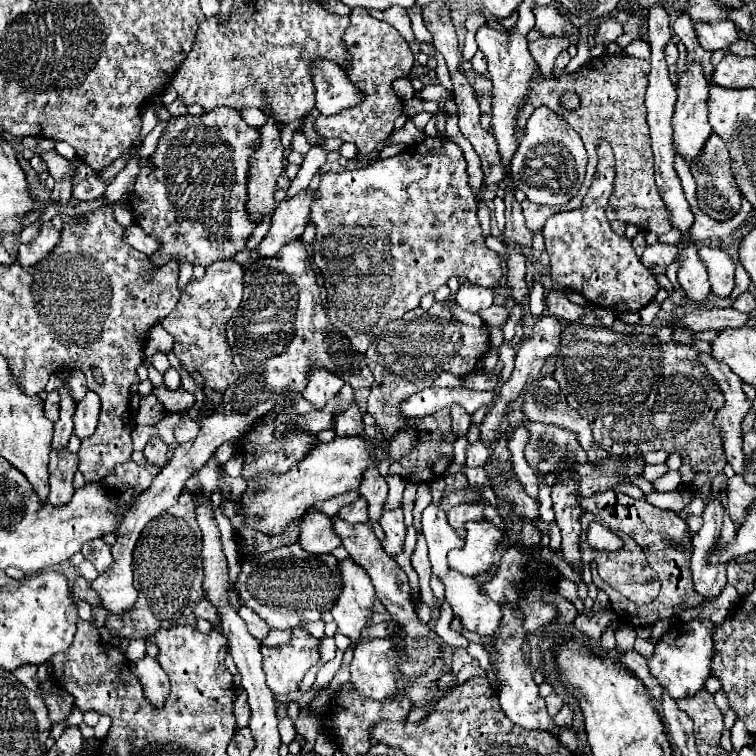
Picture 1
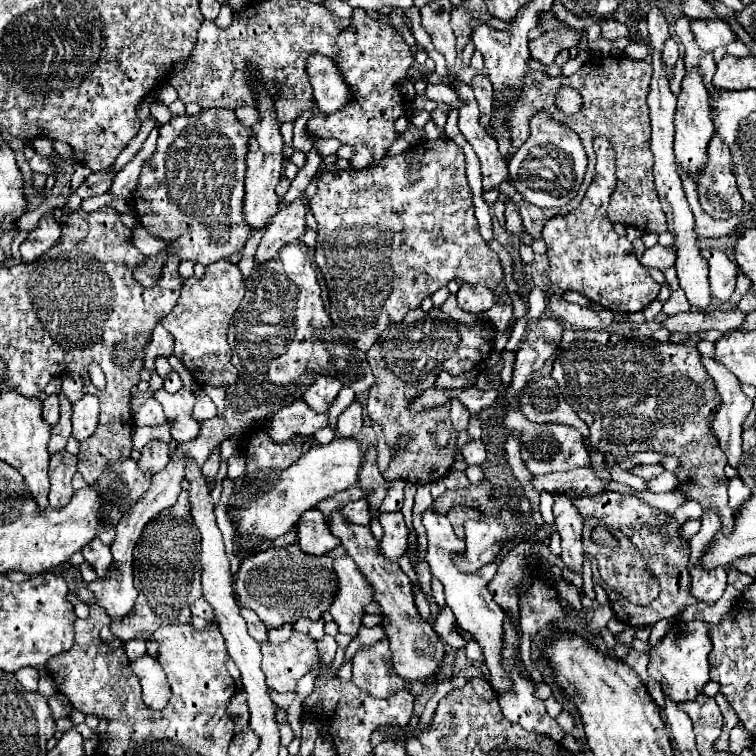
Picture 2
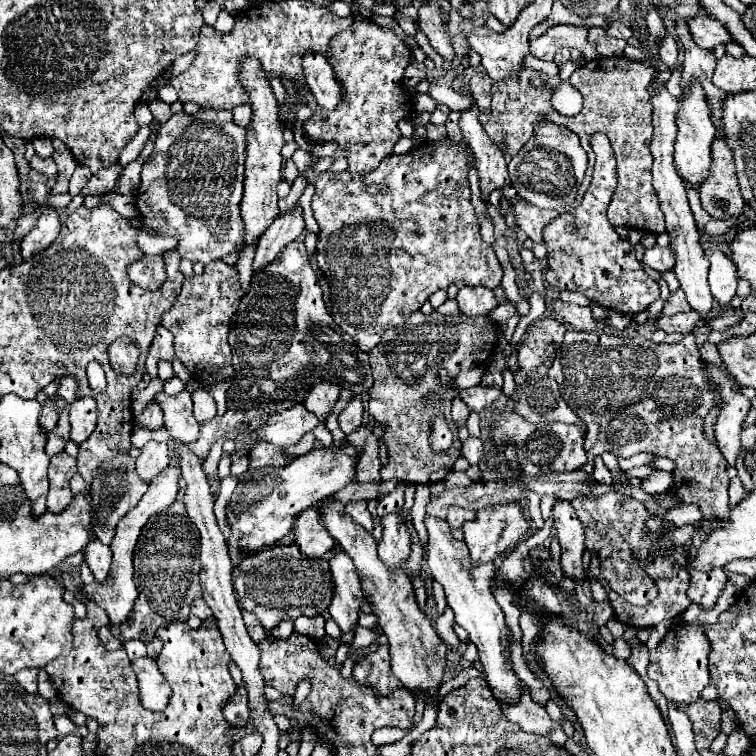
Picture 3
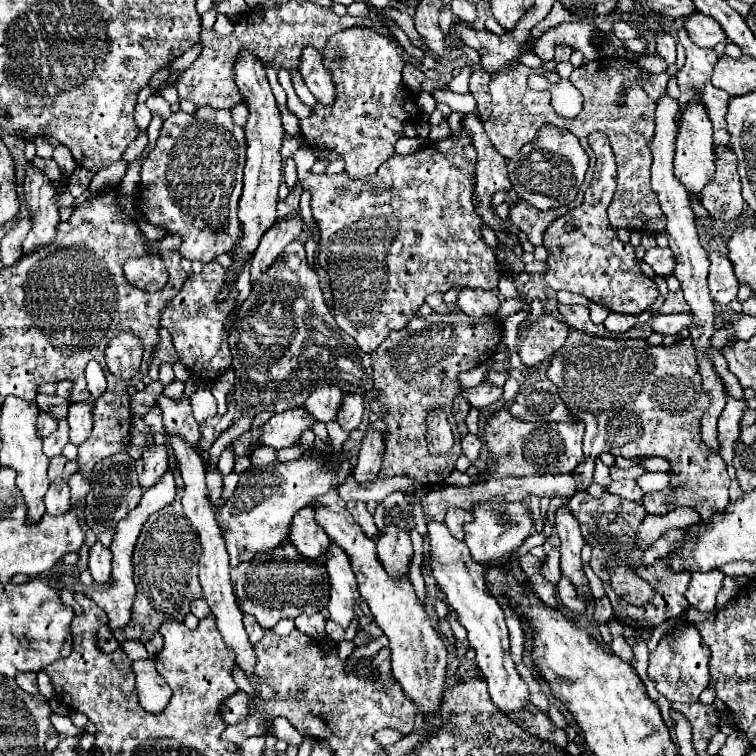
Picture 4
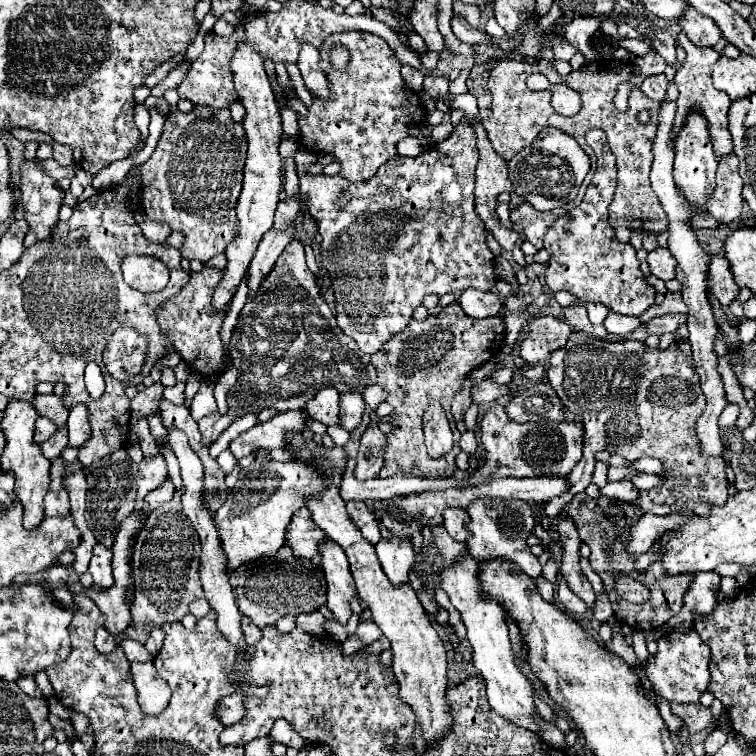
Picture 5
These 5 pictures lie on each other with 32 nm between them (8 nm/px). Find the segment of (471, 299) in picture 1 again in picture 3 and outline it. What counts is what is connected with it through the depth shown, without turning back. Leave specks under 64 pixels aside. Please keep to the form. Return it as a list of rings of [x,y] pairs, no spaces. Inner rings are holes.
[[[462,286],[456,296],[456,302],[458,302],[460,312],[464,312],[466,316],[472,316],[472,318],[486,316],[498,306],[498,300],[492,290],[472,288],[472,286]]]

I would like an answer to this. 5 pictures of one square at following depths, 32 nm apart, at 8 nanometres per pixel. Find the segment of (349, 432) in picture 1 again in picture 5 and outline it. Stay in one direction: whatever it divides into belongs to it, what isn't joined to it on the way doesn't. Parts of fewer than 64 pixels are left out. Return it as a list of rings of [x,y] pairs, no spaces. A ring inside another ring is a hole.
[[[356,392],[340,394],[340,426],[346,428],[348,432],[358,428],[362,422],[364,408],[366,404],[362,400],[362,394],[356,394]]]

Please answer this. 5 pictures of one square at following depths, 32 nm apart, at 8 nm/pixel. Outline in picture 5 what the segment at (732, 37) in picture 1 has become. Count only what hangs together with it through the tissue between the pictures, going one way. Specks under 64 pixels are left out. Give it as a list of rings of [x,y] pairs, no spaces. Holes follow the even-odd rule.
[[[688,6],[688,12],[684,12],[684,16],[680,16],[676,22],[688,40],[700,48],[710,48],[722,38],[718,26],[708,16],[696,12],[692,6]]]

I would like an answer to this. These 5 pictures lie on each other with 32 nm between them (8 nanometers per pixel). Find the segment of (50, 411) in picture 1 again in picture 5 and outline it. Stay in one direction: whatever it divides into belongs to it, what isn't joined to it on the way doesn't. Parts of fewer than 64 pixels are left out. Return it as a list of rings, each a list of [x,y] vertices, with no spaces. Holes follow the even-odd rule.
[[[38,416],[36,420],[36,440],[46,442],[56,432],[56,424],[44,416]]]

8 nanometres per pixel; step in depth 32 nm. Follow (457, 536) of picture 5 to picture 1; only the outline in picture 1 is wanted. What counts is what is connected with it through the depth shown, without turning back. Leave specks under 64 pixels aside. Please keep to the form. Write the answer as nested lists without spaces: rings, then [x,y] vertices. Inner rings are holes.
[[[460,504],[460,506],[454,506],[450,512],[448,512],[448,522],[450,526],[456,530],[456,534],[460,538],[466,536],[466,530],[464,530],[464,524],[468,520],[484,520],[484,504]]]

